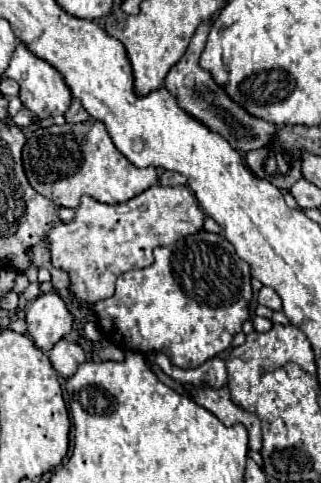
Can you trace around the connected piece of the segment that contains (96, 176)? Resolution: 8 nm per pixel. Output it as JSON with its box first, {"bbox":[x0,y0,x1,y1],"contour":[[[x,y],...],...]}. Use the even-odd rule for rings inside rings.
{"bbox":[22,120,158,208],"contour":[[[88,120],[84,124],[54,124],[50,128],[38,128],[28,134],[22,158],[26,176],[36,192],[50,198],[58,206],[78,208],[84,194],[104,204],[126,202],[158,182],[156,168],[136,168],[118,148],[106,132],[100,120]],[[76,126],[84,126],[74,130]]]}

